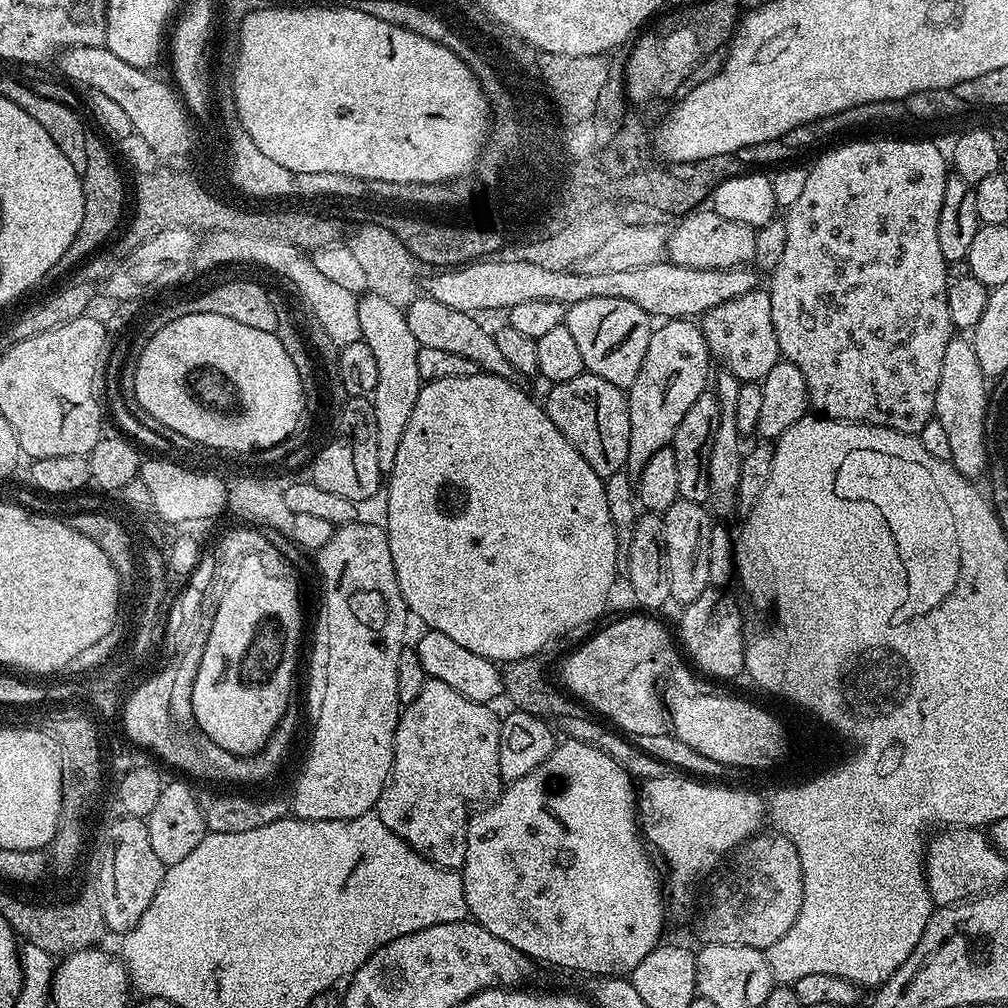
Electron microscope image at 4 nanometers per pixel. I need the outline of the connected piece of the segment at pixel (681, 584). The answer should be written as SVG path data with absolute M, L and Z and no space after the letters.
M682 499L674 501L662 515L666 566L670 566L670 594L677 605L683 606L694 602L694 598L702 598L704 591L710 587L710 534L714 516L705 505Z

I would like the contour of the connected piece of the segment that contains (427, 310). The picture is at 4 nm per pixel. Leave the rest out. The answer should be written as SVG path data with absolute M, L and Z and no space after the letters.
M420 294L407 306L404 317L421 348L431 346L433 350L447 350L450 354L462 354L464 358L478 362L481 373L489 376L508 378L513 375L514 370L510 362L506 362L506 357L500 353L495 335L491 331L487 332L476 321L479 319L473 313L453 310L452 307L438 302L429 294Z

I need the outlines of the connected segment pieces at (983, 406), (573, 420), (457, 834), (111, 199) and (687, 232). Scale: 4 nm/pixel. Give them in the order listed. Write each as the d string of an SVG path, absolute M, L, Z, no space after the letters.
M953 335L942 357L942 374L938 377L936 395L936 415L938 422L946 430L950 441L950 462L969 478L985 475L989 467L987 442L984 437L984 423L990 395L990 380L985 376L982 366L978 366L978 354L974 354L971 339Z
M587 370L561 384L549 387L548 397L543 397L544 413L562 430L562 434L605 478L615 472L624 472L630 454L630 410L625 389L598 378Z
M428 678L418 698L403 705L400 713L392 769L374 815L422 858L443 868L463 869L469 815L474 806L495 800L502 791L498 770L501 717L494 709L458 694L446 682Z
M89 134L86 138L86 170L80 174L82 182L82 194L84 195L84 205L82 206L82 226L78 226L78 234L74 238L74 242L70 242L66 254L62 254L62 258L58 258L58 262L54 266L50 266L47 279L60 280L68 271L71 273L77 266L84 264L95 253L95 248L100 248L112 235L117 235L118 229L121 227L122 221L126 216L126 208L124 212L124 180L120 177L120 168L116 165L116 160L112 157L112 152L103 144L105 141L99 135Z
M692 210L680 221L676 229L671 229L668 238L667 259L678 266L690 266L694 270L716 270L739 268L755 261L754 242L756 229L742 222L730 222L722 214L711 210Z

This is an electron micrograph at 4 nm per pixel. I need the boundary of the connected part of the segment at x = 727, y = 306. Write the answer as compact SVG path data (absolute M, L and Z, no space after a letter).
M757 290L754 292L747 292L742 294L738 298L730 298L730 302L722 302L720 306L714 306L708 312L705 312L702 319L699 321L699 326L702 331L704 331L704 337L708 343L708 350L713 361L720 360L719 367L726 371L729 371L730 374L734 375L741 382L760 382L763 381L763 378L766 374L770 374L770 370L777 362L782 359L780 355L780 347L778 346L778 334L774 334L774 318L770 318L770 298L768 297L767 291Z

